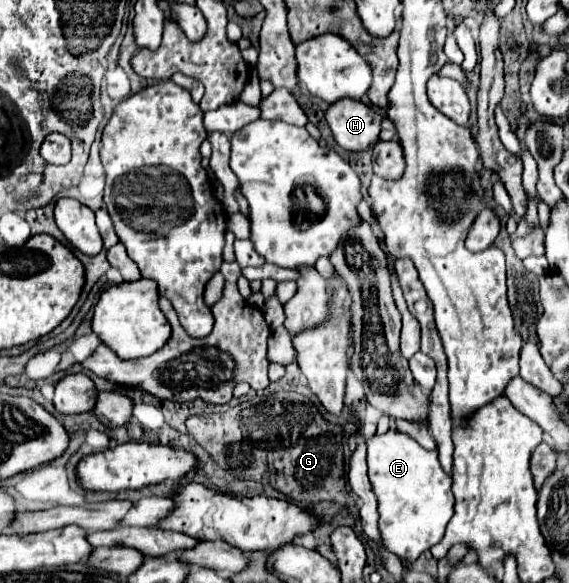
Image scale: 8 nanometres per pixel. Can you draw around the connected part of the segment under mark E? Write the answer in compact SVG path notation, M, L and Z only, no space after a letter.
M393 427L385 435L367 439L367 465L379 501L381 543L401 559L415 561L423 551L441 541L447 521L453 517L451 477L441 469L437 451L423 449Z

